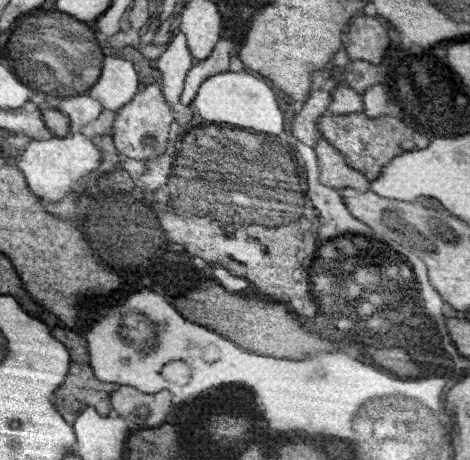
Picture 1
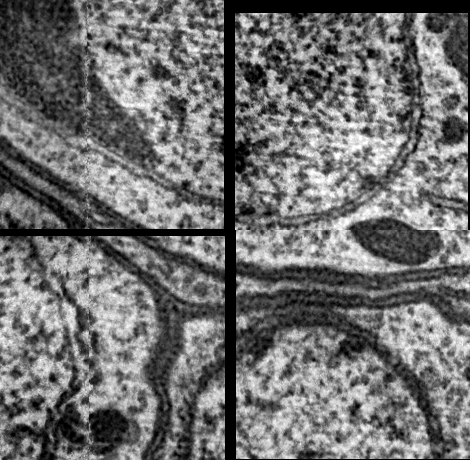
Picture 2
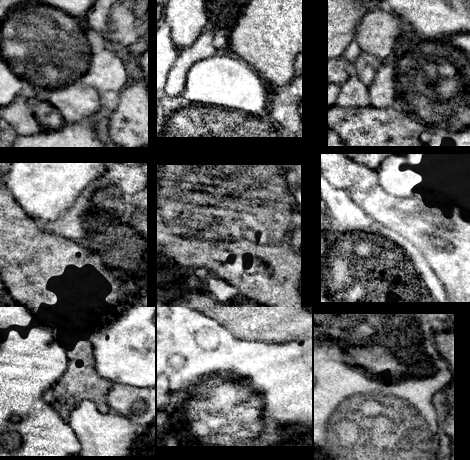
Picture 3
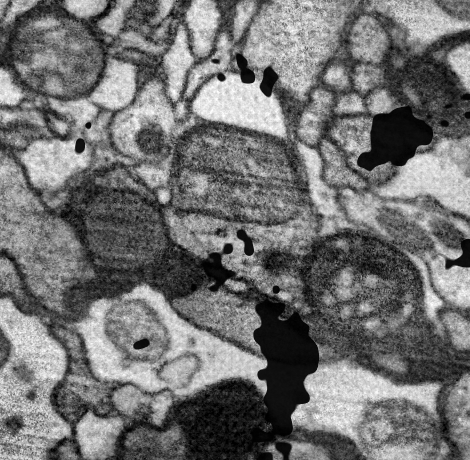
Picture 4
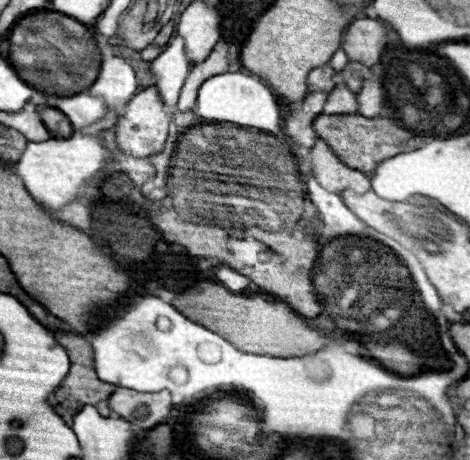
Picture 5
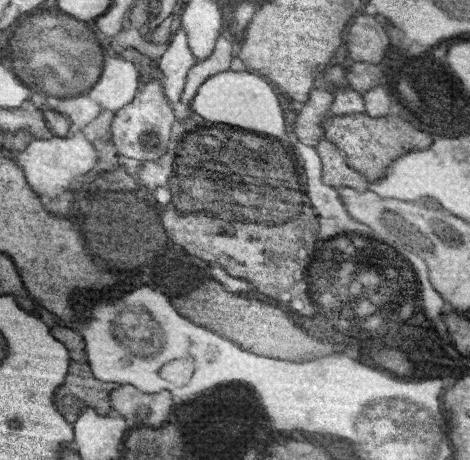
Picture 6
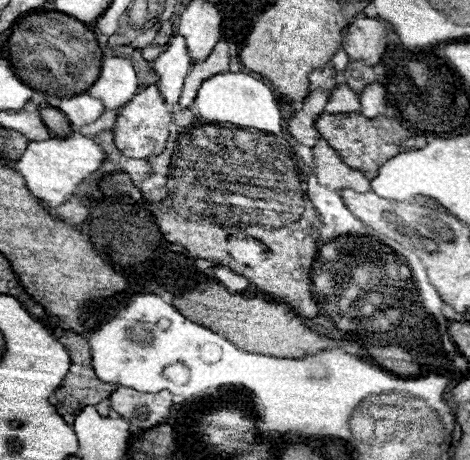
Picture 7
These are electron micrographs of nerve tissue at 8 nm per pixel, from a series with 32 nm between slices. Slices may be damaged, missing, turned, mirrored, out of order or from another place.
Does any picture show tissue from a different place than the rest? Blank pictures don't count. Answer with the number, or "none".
2

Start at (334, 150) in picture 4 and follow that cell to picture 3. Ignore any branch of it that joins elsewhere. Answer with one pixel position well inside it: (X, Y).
(342, 172)

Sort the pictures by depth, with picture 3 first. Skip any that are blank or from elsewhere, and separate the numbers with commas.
3, 5, 7, 1, 6, 4

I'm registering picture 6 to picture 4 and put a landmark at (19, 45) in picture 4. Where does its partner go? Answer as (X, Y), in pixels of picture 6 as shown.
(19, 45)

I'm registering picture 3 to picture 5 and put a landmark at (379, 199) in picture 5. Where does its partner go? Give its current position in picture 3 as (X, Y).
(386, 194)

